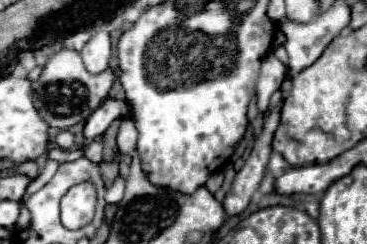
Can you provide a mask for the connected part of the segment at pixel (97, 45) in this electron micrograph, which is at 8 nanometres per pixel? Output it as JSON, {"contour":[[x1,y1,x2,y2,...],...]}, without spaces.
{"contour":[[98,30,80,50,84,66,88,72,98,74,104,72,108,68,108,60,110,60,110,34,106,30]]}

